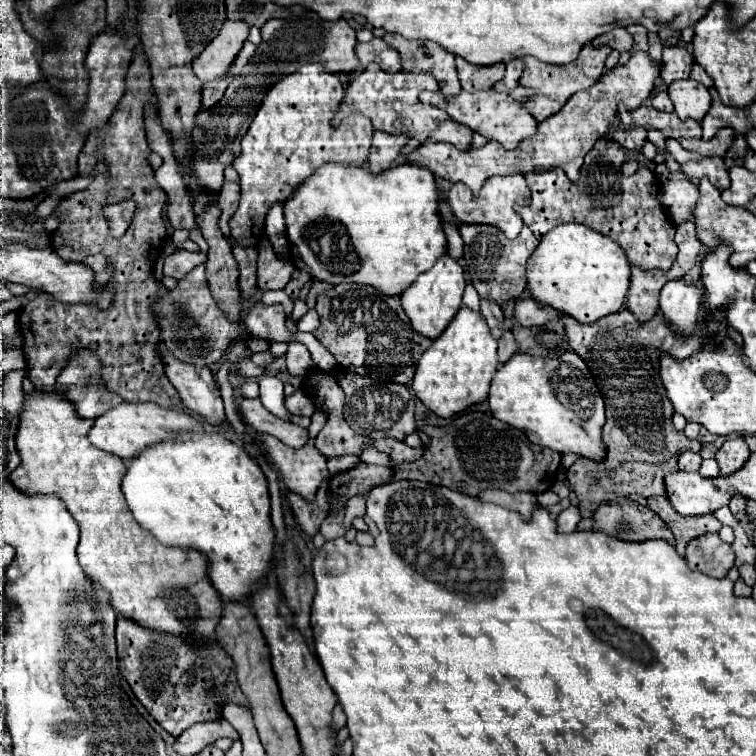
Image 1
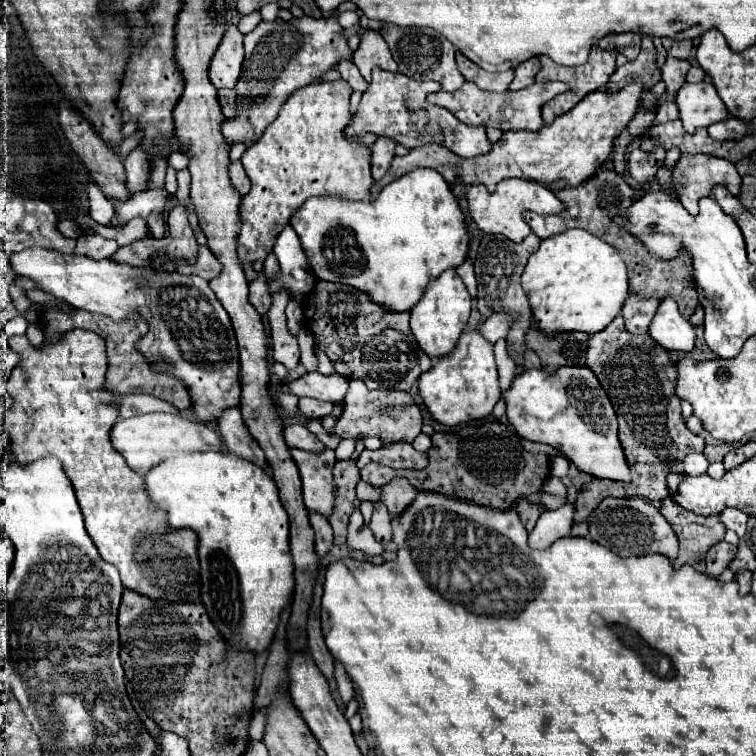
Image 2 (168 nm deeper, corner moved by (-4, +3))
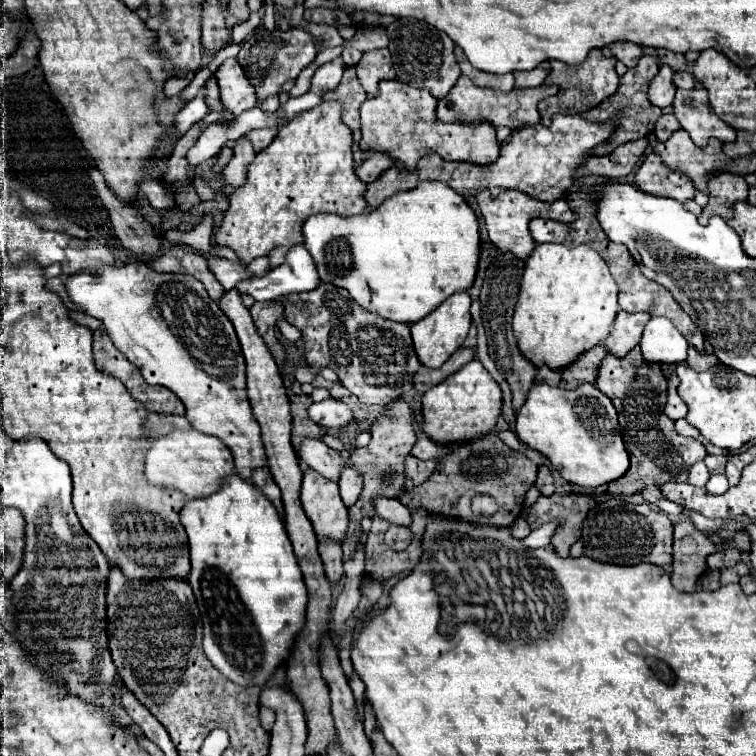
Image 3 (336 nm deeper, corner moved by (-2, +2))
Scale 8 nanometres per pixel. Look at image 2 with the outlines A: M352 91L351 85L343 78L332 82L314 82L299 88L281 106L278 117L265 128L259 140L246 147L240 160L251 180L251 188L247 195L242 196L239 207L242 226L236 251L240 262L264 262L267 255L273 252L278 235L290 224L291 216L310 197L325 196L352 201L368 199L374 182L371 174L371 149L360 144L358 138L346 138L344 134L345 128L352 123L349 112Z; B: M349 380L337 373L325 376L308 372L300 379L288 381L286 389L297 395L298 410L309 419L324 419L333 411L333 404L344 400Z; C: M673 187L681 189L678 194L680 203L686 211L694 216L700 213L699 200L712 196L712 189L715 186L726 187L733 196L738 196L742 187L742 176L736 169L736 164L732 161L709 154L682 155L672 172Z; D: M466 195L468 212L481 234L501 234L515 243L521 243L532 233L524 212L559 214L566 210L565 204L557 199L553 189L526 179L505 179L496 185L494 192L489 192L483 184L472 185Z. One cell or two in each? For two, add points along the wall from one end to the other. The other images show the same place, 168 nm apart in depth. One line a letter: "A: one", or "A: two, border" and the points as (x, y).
A: one
B: two, border (300, 398), (309, 396), (329, 400), (333, 403)
C: one
D: one

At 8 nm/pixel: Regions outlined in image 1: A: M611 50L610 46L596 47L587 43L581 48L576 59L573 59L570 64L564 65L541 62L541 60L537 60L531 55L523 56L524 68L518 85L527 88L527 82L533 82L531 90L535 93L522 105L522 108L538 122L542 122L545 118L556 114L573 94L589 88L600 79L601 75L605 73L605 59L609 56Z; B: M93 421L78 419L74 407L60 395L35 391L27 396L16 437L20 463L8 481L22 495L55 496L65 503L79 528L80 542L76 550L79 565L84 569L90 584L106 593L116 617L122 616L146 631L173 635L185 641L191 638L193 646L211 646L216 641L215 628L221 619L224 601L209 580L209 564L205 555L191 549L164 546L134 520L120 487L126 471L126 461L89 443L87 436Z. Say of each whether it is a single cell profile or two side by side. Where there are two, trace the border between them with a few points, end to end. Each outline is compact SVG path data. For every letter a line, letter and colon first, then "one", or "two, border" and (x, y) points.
A: one
B: one

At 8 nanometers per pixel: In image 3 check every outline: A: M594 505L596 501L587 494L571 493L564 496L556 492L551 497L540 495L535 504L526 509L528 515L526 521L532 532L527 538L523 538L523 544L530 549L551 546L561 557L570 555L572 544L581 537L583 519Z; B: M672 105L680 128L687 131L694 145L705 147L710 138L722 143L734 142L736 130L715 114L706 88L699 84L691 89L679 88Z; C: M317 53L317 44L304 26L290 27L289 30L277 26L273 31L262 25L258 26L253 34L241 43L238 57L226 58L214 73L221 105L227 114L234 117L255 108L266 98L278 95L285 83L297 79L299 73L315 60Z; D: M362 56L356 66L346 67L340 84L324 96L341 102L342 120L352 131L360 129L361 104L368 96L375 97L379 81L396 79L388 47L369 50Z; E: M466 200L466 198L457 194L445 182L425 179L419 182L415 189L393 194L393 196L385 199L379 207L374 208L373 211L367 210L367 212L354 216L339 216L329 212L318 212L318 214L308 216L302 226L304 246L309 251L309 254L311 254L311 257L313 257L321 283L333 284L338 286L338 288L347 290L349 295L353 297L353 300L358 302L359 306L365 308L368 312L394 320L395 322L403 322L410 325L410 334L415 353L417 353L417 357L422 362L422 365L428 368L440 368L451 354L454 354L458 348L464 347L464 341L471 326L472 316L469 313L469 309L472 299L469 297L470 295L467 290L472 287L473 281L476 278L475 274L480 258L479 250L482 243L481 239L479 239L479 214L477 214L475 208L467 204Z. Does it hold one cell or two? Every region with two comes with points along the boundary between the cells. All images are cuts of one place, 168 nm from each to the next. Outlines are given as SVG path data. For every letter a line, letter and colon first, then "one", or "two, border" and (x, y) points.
A: two, border (532, 530), (553, 518), (557, 522), (557, 529), (550, 539), (551, 545)
B: one
C: two, border (237, 57), (236, 61), (248, 79), (259, 103)
D: two, border (354, 66), (356, 78), (369, 95)
E: two, border (466, 291), (460, 290), (451, 293), (429, 313), (418, 318), (410, 325)

